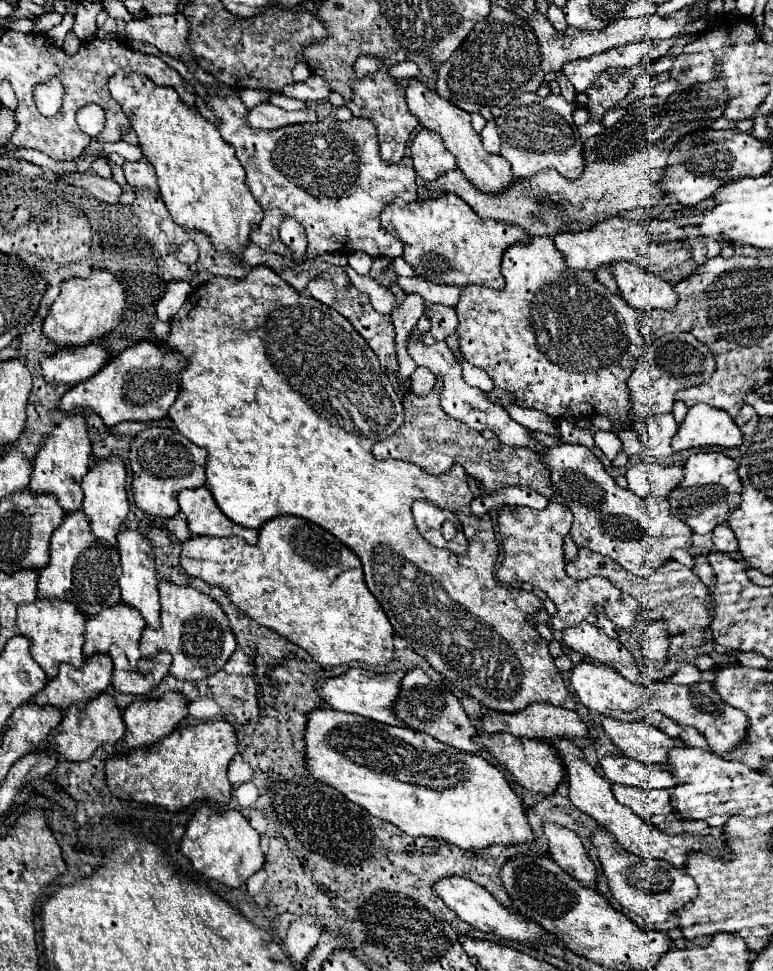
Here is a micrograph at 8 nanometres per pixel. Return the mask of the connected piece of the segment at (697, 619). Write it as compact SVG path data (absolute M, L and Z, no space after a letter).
M580 548L578 560L566 564L568 576L572 576L576 580L582 580L582 578L588 578L588 576L604 576L604 578L612 580L612 584L616 584L620 590L624 590L624 594L634 596L646 610L656 610L666 620L668 634L670 634L670 648L668 648L668 662L660 670L646 670L644 668L640 652L640 632L619 630L618 640L626 646L635 662L638 662L638 666L642 670L642 676L646 676L646 678L638 680L642 684L662 679L664 679L662 681L666 681L674 673L680 660L686 660L686 662L691 662L692 664L692 660L698 654L710 654L712 652L712 642L706 642L704 636L702 636L706 626L712 622L712 614L706 608L712 602L712 596L710 596L712 592L710 592L708 586L702 584L702 580L692 570L684 567L679 562L670 560L662 568L658 569L657 572L654 572L652 576L638 578L632 572L626 572L624 568L620 568L612 558L602 556L598 552L592 552L588 548L584 548L584 550Z

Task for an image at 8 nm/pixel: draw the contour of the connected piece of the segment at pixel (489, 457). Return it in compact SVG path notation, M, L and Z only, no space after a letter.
M436 378L436 384L430 394L426 396L418 396L412 392L404 394L406 422L390 438L374 444L372 454L376 458L408 460L432 474L446 472L450 466L460 464L466 470L466 474L478 480L478 486L486 496L496 494L506 486L528 486L544 494L546 498L552 496L554 490L550 480L550 468L542 462L538 452L530 448L512 448L502 444L500 440L484 440L480 432L468 428L464 422L448 416L442 410L440 390L442 390L442 380Z

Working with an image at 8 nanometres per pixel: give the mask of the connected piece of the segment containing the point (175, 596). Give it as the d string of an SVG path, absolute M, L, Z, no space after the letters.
M160 582L158 592L162 604L160 610L162 626L158 630L144 628L140 652L156 650L170 652L172 654L170 674L176 680L202 680L218 672L226 664L230 654L236 650L236 640L222 608L210 596L194 588L176 586L172 582Z

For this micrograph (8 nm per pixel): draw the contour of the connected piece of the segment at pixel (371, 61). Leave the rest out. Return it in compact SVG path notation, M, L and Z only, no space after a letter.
M360 56L358 60L356 60L356 64L354 64L354 76L356 78L362 78L362 76L366 76L366 74L374 74L374 72L378 72L380 70L380 58L378 56Z

